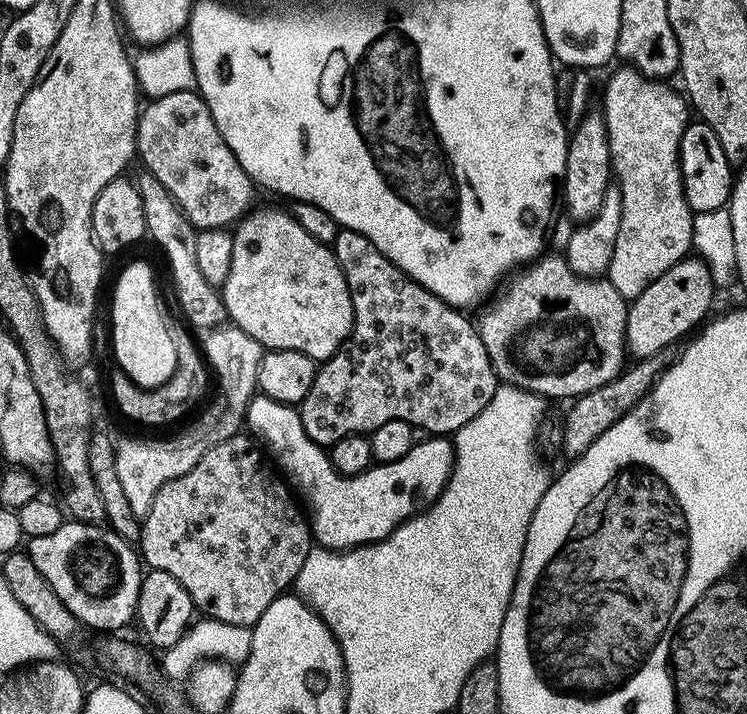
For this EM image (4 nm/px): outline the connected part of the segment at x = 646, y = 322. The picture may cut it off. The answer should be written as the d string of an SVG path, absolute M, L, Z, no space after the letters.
M685 258L670 266L670 270L650 282L642 294L631 297L624 339L627 355L634 356L632 358L637 361L645 360L651 356L660 356L663 348L668 348L671 344L679 345L685 337L695 333L705 323L709 315L707 312L712 308L712 292L714 293L712 275L703 260Z

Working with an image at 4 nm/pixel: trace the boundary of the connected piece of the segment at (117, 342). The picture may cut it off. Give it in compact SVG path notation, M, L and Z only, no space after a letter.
M128 264L116 280L116 289L112 292L112 352L116 355L115 367L126 373L140 388L157 388L167 382L174 374L176 365L176 347L174 338L170 338L169 321L164 320L160 309L160 296L156 293L156 280L152 277L152 268L148 264Z

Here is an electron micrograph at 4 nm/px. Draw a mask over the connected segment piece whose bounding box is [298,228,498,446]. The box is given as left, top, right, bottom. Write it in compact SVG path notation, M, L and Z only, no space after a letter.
M349 228L337 231L336 241L330 247L336 256L342 274L346 278L346 286L352 292L352 333L329 360L323 361L317 367L316 377L310 386L310 394L306 394L306 398L298 406L302 426L306 426L306 434L310 434L310 438L315 444L330 446L334 442L342 442L342 438L347 436L371 434L374 430L378 430L378 426L395 420L411 424L413 429L419 431L421 428L424 434L455 434L459 428L466 426L466 422L470 422L470 418L478 418L478 414L482 414L482 410L486 410L490 398L494 398L498 381L496 371L492 369L492 363L486 354L486 346L482 342L477 325L473 321L471 324L464 317L467 315L461 309L450 307L445 300L423 288L417 280L411 280L397 264L390 262L378 251L374 242L370 242L362 234Z

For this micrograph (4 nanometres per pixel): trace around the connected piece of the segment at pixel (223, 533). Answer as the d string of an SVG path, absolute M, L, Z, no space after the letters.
M237 434L221 439L221 441L221 444L216 444L213 448L211 446L205 447L202 458L196 463L194 470L190 470L182 478L174 478L170 482L166 482L166 486L162 486L162 490L158 490L158 494L154 494L154 502L150 506L148 515L142 520L143 528L138 543L138 551L143 563L145 565L148 563L149 569L166 570L166 574L170 574L173 578L178 578L178 582L182 582L186 594L190 594L193 609L197 613L203 614L209 620L251 629L252 625L258 622L258 618L262 618L262 614L266 614L266 606L270 606L270 602L274 602L279 596L285 595L295 585L298 570L302 570L302 562L306 562L306 558L312 553L314 537L301 505L293 499L289 489L278 479L277 473L270 467L269 461L266 459L265 453L258 447L257 441L248 434Z

